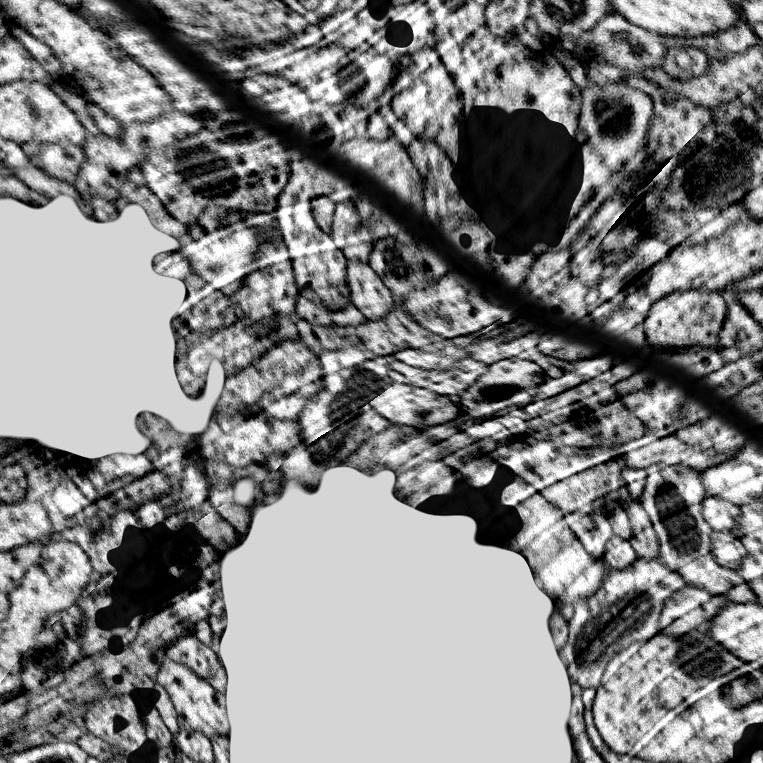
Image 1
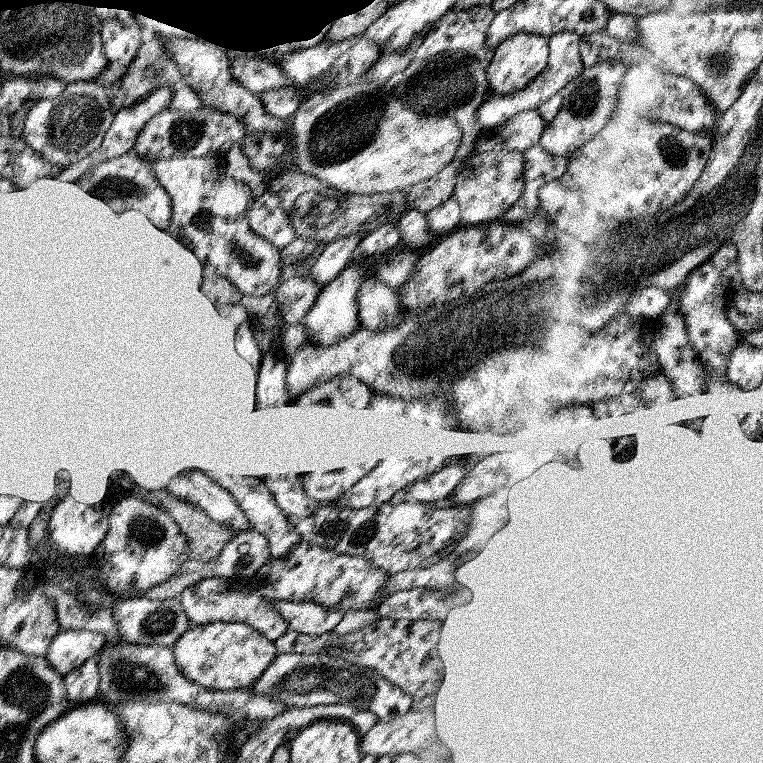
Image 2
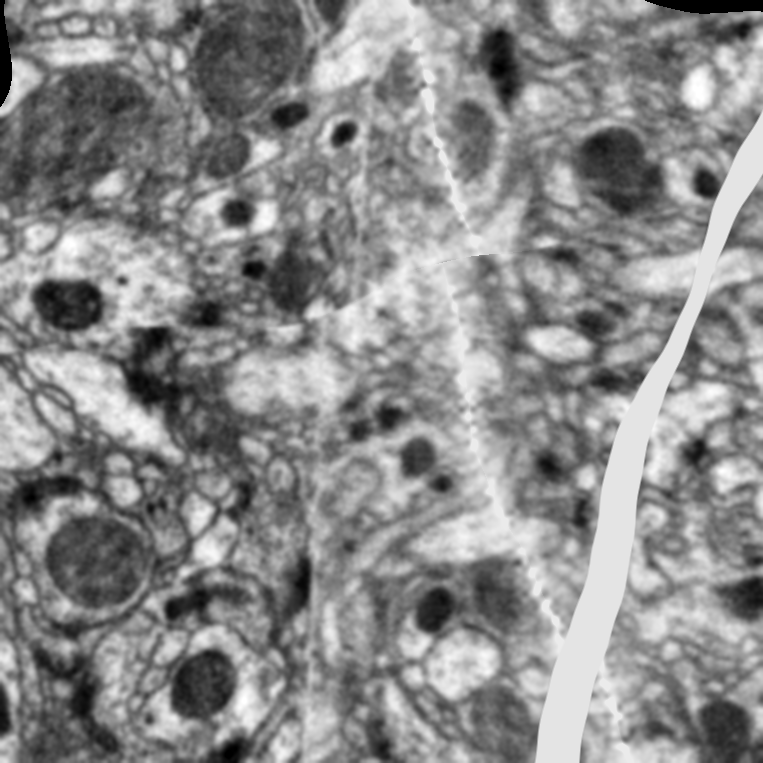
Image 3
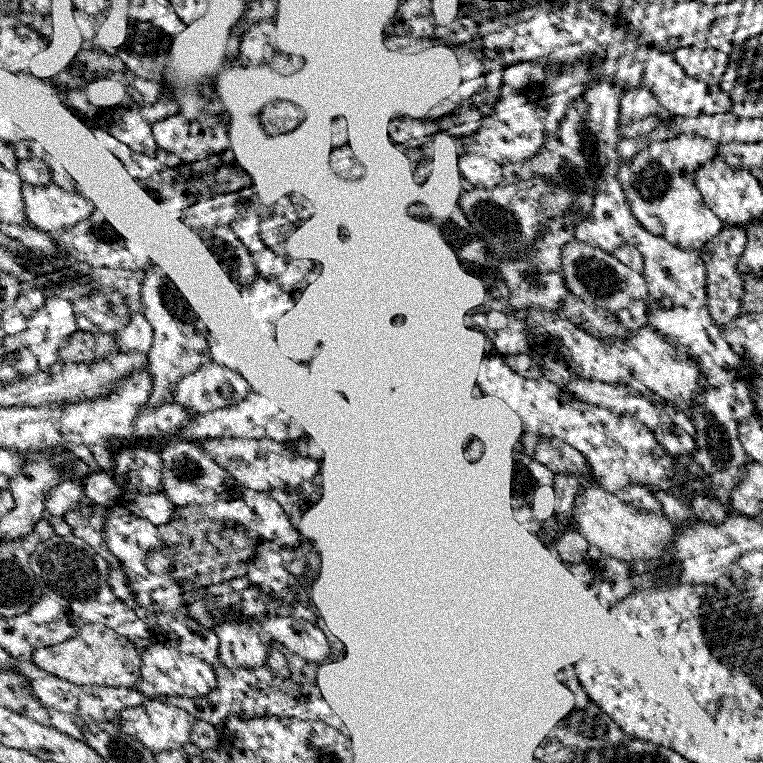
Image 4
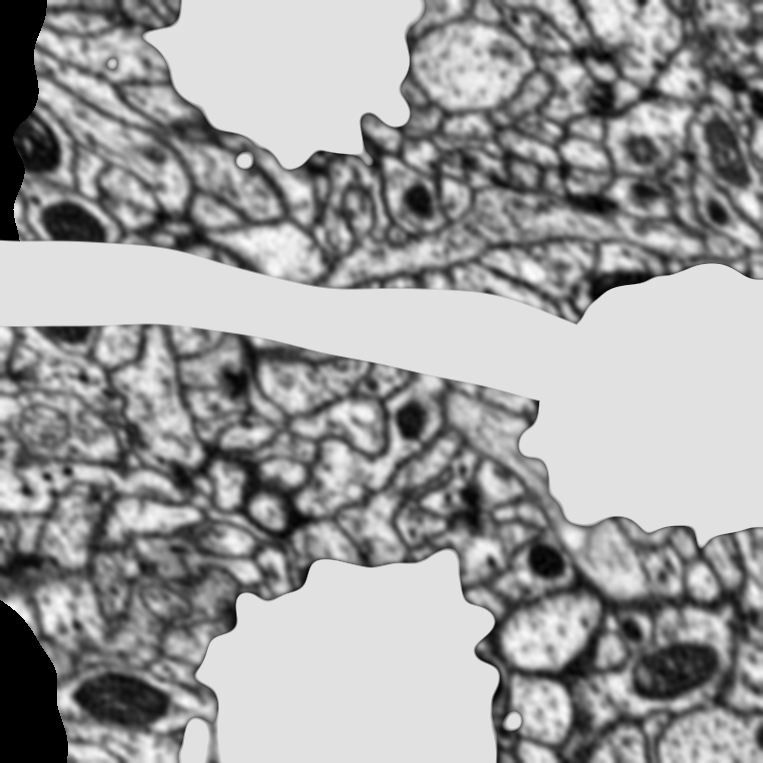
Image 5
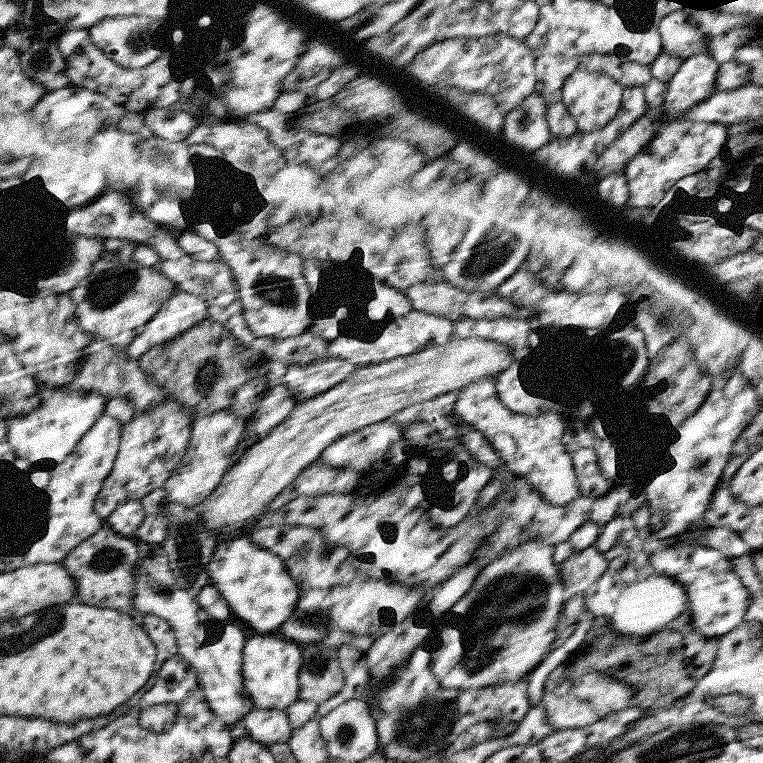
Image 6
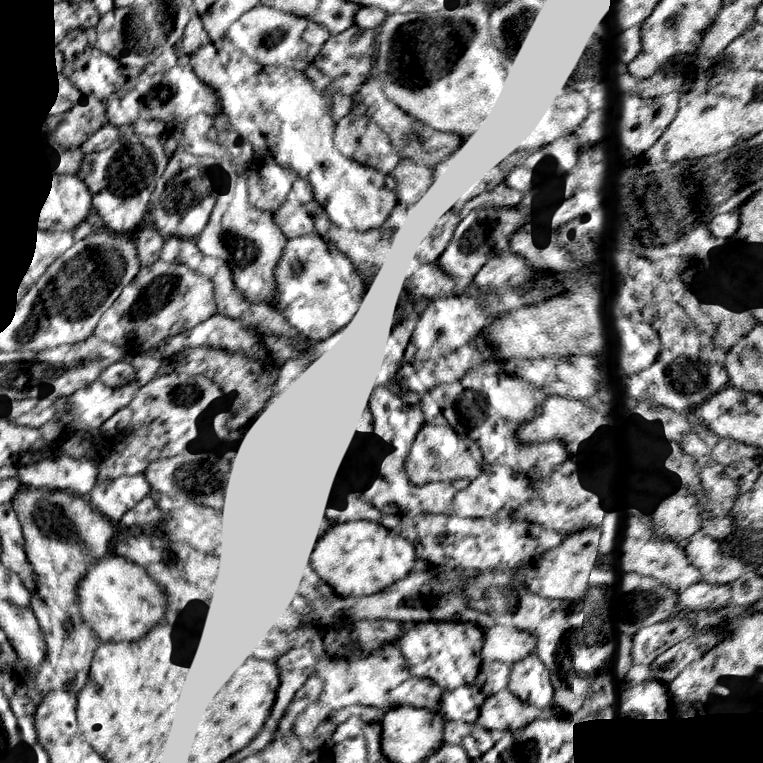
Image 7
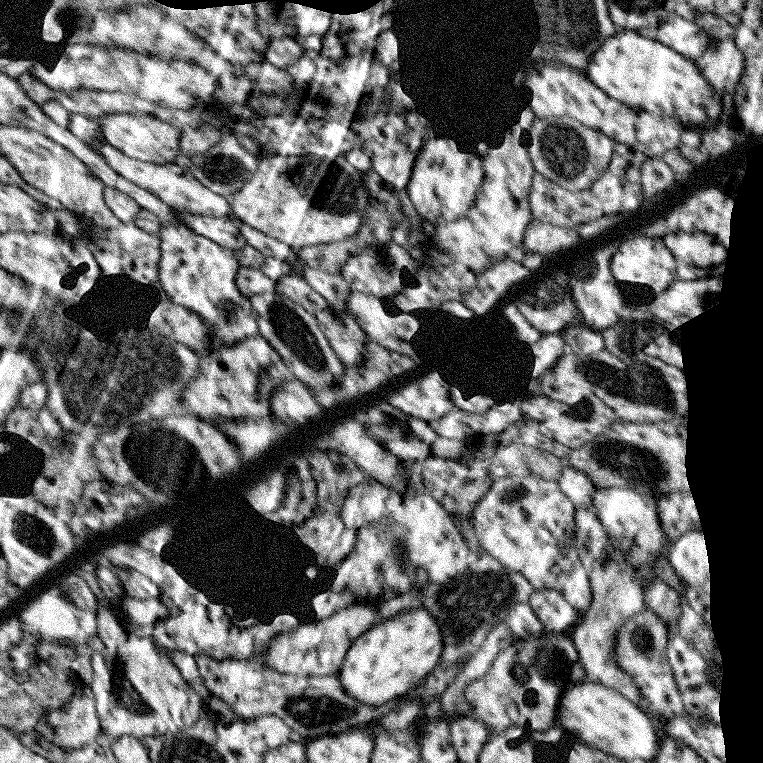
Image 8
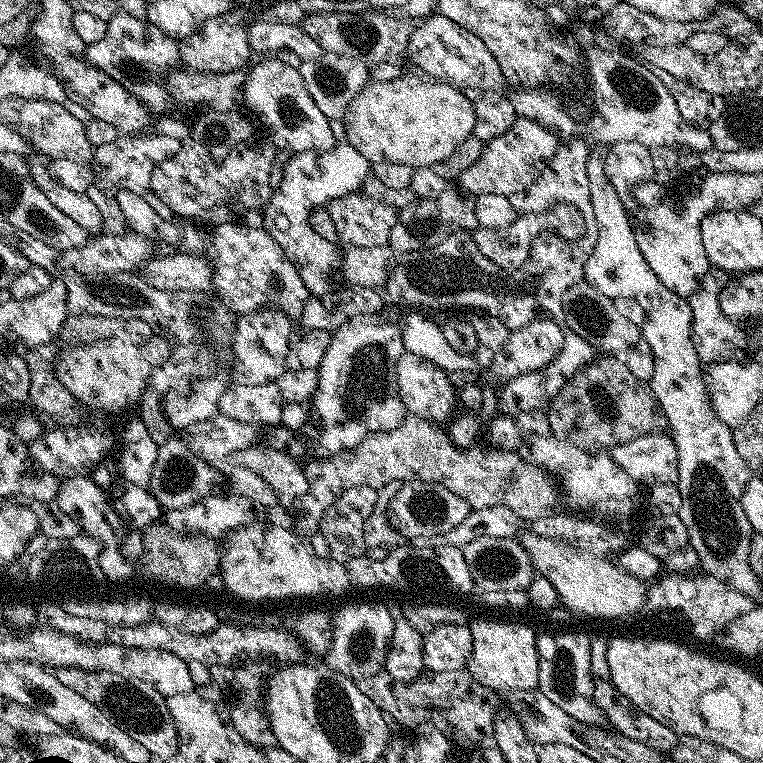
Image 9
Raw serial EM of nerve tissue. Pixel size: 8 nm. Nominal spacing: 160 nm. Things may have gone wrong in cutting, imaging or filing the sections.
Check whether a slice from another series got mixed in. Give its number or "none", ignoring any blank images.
3

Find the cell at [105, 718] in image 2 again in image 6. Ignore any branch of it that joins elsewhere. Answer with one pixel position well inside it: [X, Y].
[16, 594]

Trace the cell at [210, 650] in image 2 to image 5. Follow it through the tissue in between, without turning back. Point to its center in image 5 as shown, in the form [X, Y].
[544, 639]

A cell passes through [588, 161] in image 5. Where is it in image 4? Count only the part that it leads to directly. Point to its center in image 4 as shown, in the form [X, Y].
[482, 173]

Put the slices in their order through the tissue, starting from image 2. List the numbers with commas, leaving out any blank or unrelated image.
2, 7, 8, 6, 5, 1, 9, 4

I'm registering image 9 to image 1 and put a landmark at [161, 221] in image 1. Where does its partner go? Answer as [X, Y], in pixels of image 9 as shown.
[160, 234]

